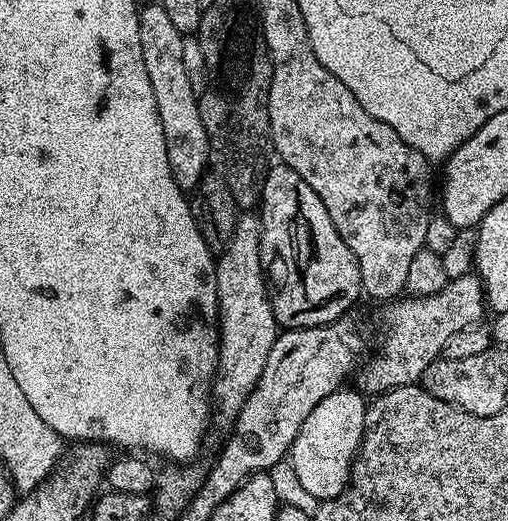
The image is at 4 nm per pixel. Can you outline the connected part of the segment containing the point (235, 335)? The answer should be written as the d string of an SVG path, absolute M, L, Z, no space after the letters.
M240 212L233 239L229 239L215 262L219 304L219 364L209 393L213 398L214 412L224 423L234 421L241 411L245 399L259 382L265 359L281 332L281 326L273 315L271 296L267 294L267 282L259 254L262 226L258 212Z

